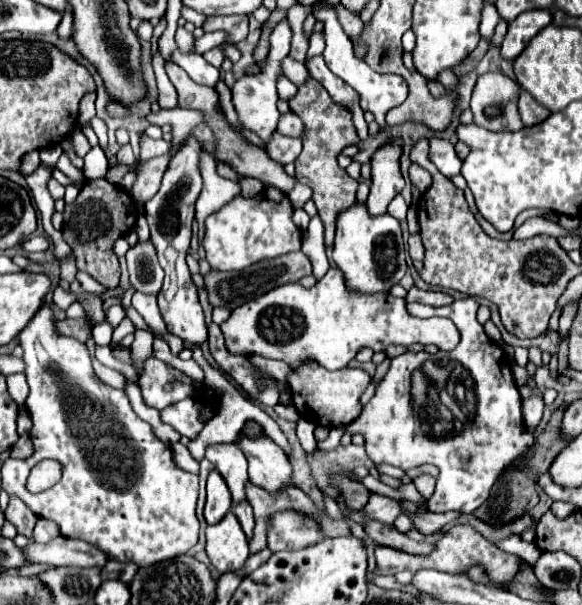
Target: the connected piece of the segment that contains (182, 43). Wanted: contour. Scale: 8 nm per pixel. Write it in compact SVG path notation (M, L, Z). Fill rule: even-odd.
M178 27L175 40L182 53L191 54L194 43L194 36L192 33L189 33L184 27Z

